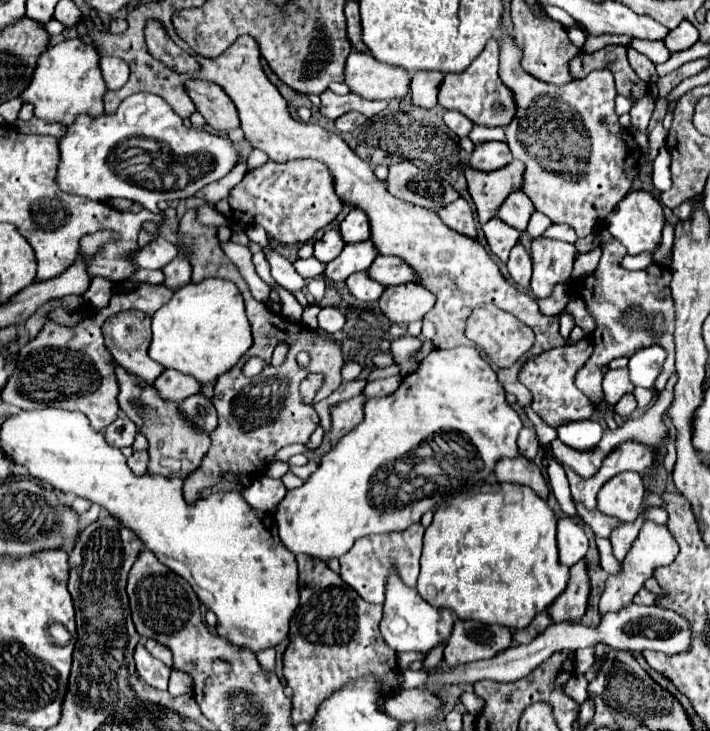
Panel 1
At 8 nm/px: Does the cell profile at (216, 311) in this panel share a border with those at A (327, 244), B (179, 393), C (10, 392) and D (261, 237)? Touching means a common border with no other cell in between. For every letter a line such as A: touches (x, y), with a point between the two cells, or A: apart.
A: apart
B: touches (185, 374)
C: touches (163, 304)
D: apart

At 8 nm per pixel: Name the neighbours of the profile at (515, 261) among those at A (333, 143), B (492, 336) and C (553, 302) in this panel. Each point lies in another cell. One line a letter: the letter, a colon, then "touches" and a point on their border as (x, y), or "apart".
A: touches (519, 288)
B: apart
C: apart

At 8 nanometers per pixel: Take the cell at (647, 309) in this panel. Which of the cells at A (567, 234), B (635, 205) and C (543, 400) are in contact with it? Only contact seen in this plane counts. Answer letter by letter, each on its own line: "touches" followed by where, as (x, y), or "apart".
A: apart
B: touches (621, 243)
C: touches (578, 371)

